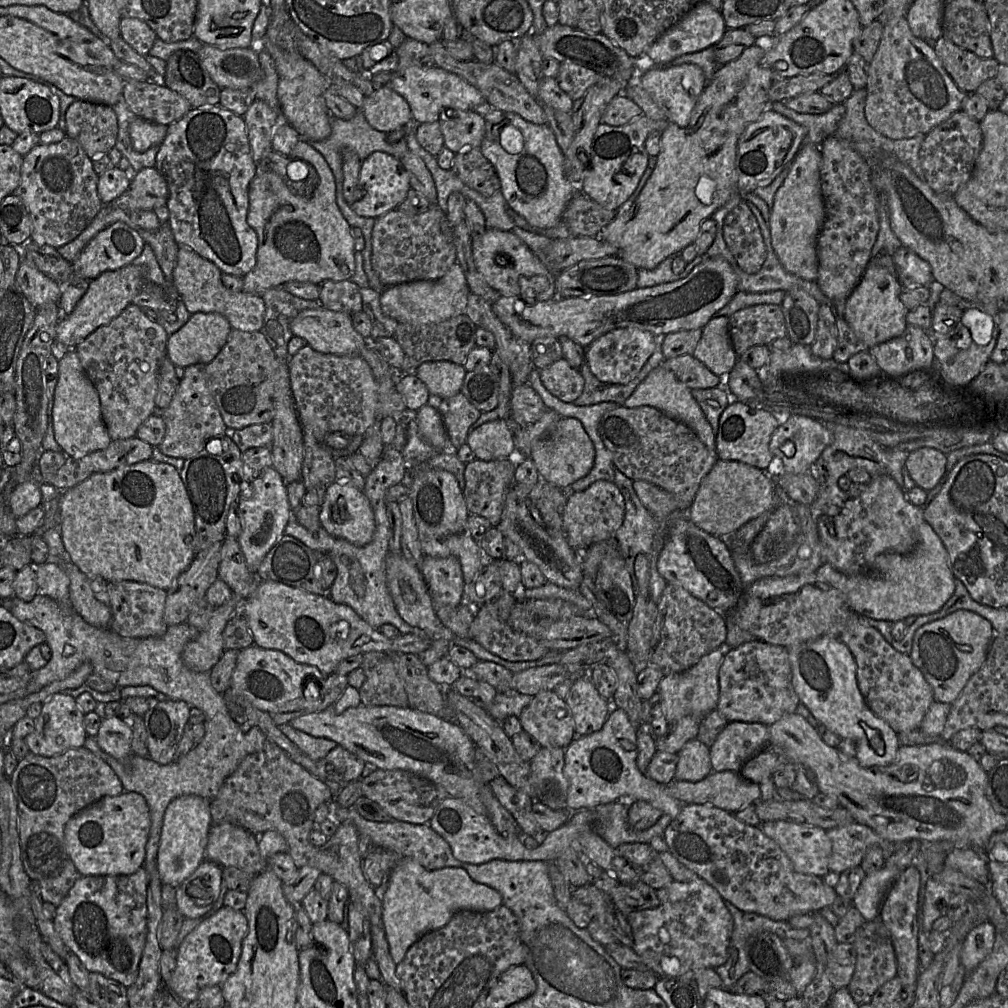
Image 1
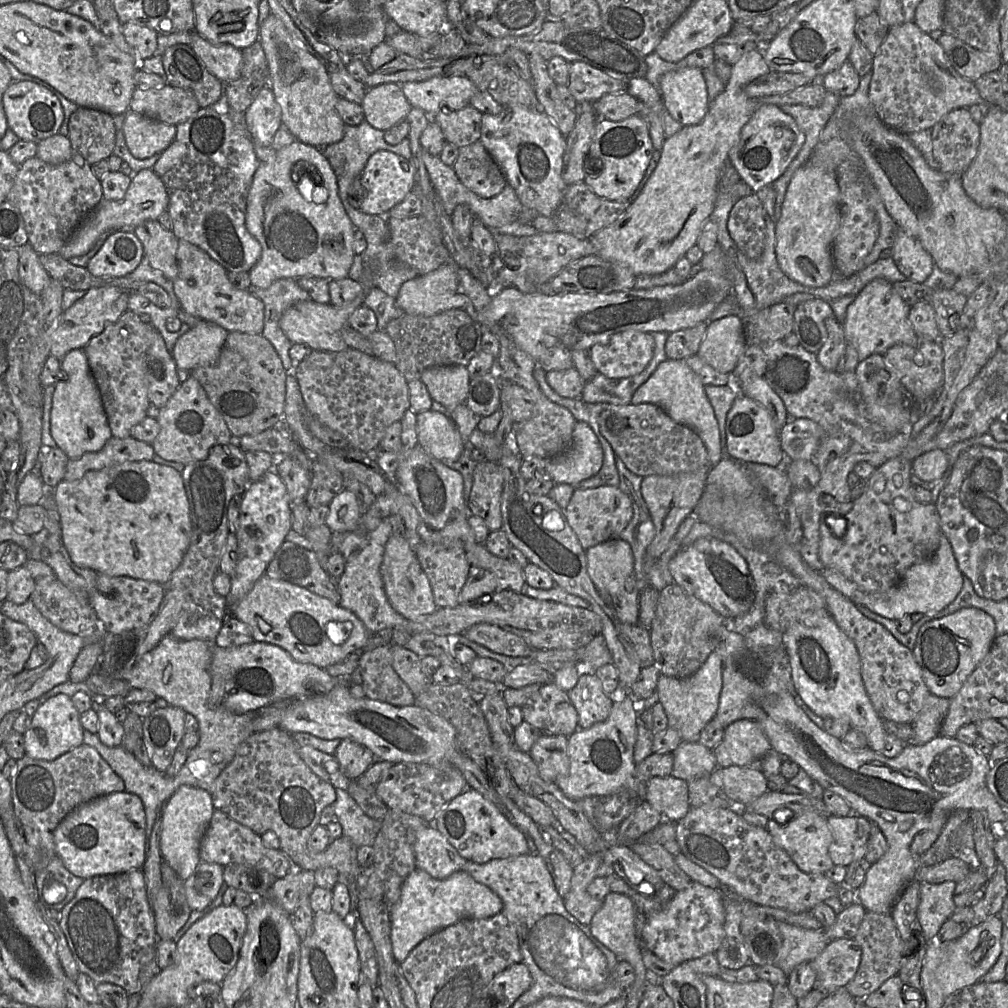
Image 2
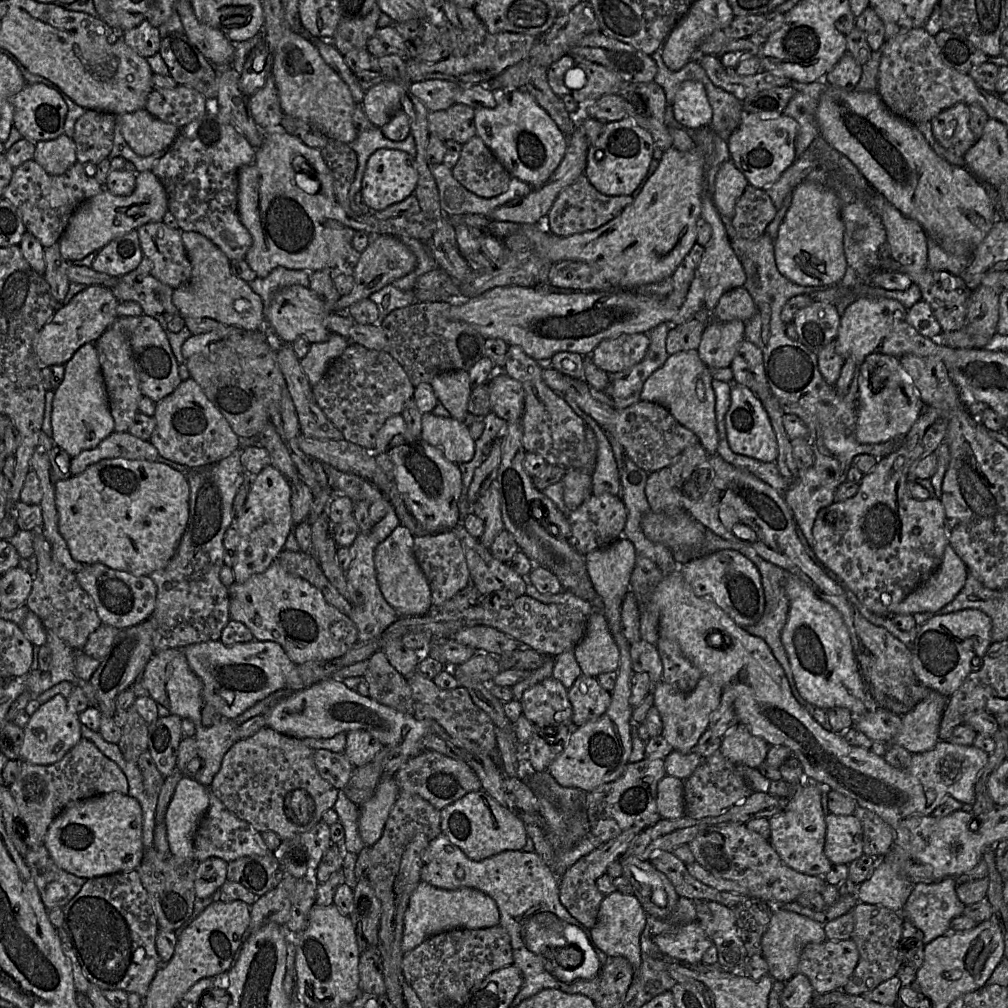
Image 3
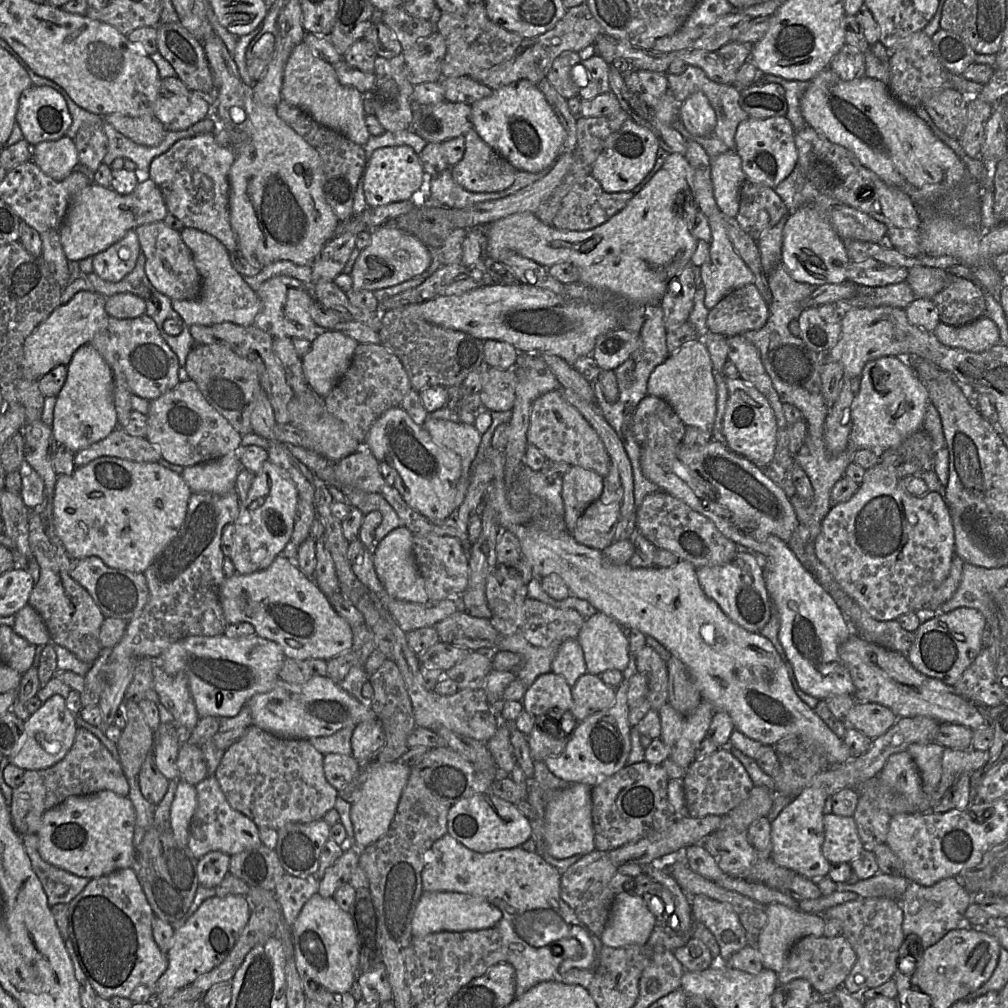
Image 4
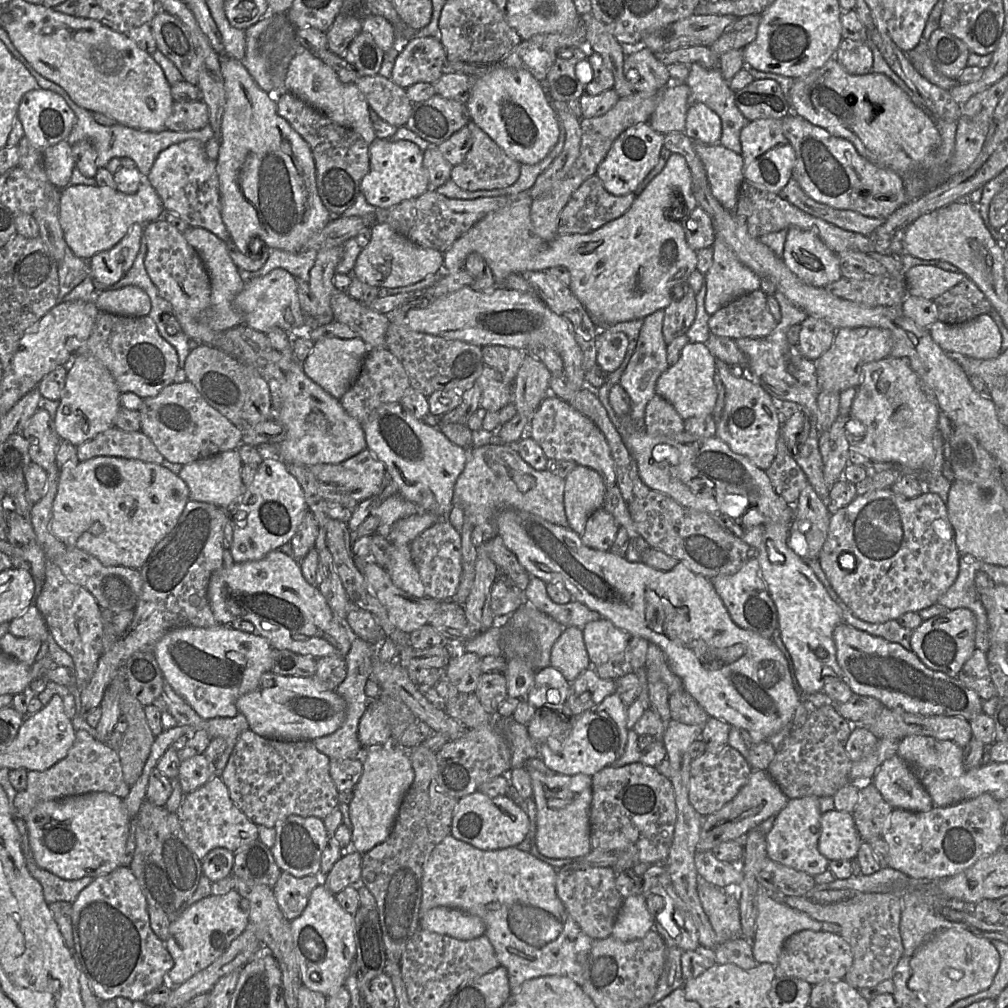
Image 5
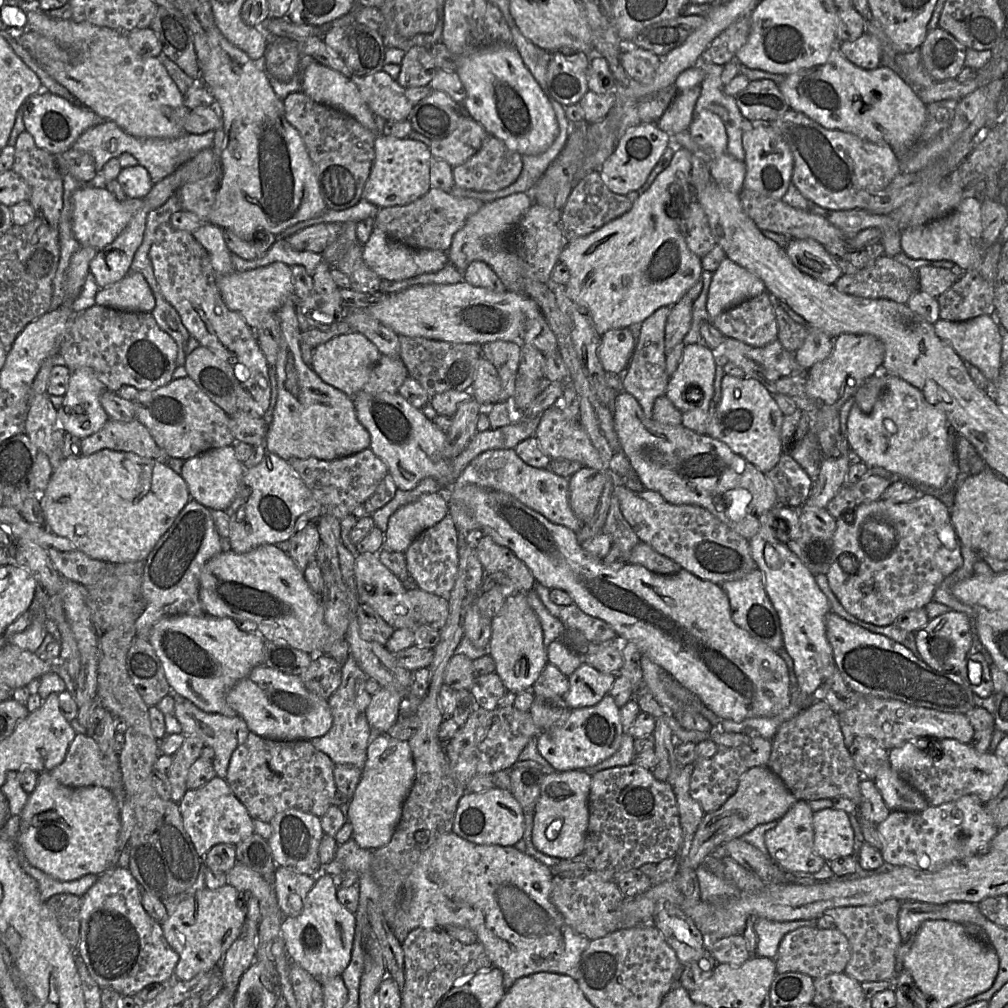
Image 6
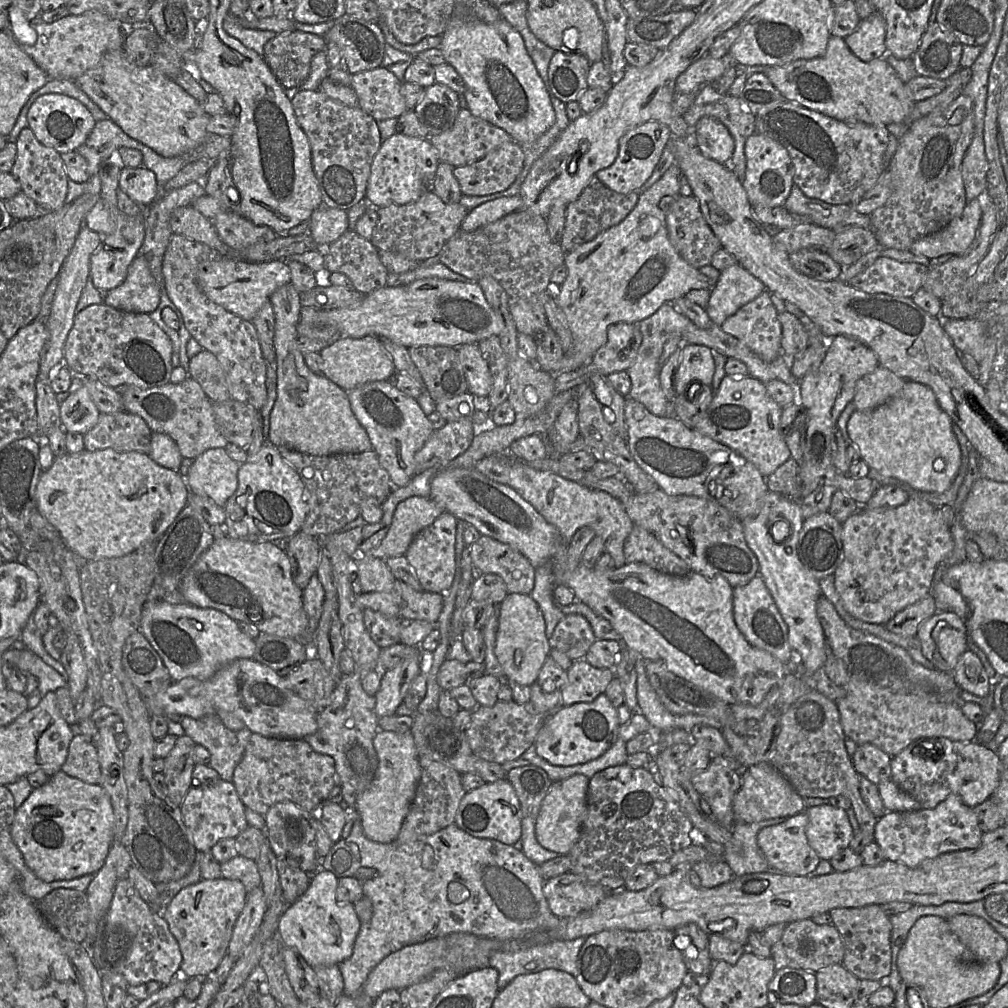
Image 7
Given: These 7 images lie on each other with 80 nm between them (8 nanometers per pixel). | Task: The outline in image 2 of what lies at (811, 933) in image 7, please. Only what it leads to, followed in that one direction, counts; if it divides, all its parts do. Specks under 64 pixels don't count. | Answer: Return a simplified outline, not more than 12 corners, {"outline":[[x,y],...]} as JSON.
{"outline":[[855,939],[830,940],[810,962],[814,989],[830,994],[856,975]]}

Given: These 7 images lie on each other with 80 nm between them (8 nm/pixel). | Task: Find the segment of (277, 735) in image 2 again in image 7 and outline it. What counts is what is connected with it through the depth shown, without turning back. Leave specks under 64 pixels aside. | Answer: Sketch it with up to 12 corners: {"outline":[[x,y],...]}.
{"outline":[[252,733],[232,782],[263,816],[316,814],[334,759],[305,739]]}

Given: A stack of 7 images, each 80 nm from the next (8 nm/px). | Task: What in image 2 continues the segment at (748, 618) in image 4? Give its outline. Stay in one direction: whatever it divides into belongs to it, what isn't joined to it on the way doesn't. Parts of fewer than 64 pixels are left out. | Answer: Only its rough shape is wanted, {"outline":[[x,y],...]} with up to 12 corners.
{"outline":[[701,538],[668,564],[674,584],[727,620],[755,582],[730,544]]}

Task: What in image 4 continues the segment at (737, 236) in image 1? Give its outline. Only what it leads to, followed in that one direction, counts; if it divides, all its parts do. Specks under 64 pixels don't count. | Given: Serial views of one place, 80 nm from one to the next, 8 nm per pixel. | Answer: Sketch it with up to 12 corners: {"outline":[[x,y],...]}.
{"outline":[[746,179],[735,216],[757,240],[788,213],[773,188]]}

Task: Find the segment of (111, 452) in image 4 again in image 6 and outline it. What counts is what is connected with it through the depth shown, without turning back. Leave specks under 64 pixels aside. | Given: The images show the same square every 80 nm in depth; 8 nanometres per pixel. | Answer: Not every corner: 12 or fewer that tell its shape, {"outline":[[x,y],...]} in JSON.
{"outline":[[109,419],[81,439],[84,456],[103,449],[161,459],[165,452],[138,419]]}

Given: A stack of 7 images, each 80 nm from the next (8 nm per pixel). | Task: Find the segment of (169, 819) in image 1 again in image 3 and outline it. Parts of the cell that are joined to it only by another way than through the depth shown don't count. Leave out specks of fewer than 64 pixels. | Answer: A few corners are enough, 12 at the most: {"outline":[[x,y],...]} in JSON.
{"outline":[[178,782],[165,817],[169,849],[194,859],[209,789]]}

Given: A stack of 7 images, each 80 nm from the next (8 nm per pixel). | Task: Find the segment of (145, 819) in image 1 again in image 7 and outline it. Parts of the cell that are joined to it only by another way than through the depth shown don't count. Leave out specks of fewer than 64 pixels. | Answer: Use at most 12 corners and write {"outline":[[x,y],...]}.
{"outline":[[59,771],[10,833],[52,882],[97,873],[114,843],[110,796]]}

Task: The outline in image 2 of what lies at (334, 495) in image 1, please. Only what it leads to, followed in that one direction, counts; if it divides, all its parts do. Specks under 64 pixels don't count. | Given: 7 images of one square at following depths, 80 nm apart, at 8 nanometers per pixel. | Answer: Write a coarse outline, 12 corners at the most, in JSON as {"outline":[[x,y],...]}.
{"outline":[[343,488],[329,503],[333,532],[362,529],[356,495]]}

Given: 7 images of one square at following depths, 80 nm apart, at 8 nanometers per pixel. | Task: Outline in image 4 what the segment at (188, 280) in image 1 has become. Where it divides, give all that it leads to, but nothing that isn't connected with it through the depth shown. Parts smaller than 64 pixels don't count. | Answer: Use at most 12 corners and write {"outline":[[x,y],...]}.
{"outline":[[180,231],[201,276],[196,300],[171,300],[187,327],[252,326],[260,300],[226,247]]}

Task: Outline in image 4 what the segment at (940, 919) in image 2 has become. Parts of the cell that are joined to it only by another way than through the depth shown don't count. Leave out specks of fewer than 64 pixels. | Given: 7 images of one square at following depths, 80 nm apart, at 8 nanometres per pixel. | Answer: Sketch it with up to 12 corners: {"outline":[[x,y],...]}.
{"outline":[[954,877],[910,882],[900,899],[904,936],[921,950],[968,927],[974,901]]}

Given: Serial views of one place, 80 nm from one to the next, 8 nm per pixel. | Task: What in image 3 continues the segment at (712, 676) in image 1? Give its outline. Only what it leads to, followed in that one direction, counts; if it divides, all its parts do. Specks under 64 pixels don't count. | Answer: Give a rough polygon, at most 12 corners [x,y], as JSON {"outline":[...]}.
{"outline":[[702,676],[681,693],[655,684],[661,736],[691,752],[708,729],[722,689]]}

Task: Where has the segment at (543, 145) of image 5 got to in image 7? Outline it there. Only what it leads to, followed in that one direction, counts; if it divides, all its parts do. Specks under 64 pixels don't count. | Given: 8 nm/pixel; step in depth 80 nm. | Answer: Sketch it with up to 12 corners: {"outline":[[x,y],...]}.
{"outline":[[455,2],[439,48],[464,106],[518,144],[555,111],[521,34]]}

